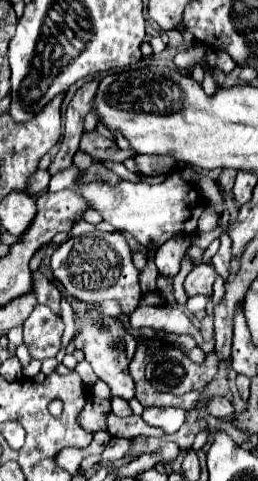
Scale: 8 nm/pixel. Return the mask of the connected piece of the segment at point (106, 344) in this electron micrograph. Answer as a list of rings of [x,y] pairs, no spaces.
[[[72,300],[72,306],[74,306],[74,318],[78,322],[84,322],[82,332],[74,338],[76,348],[80,348],[86,354],[86,360],[92,364],[96,376],[110,386],[112,396],[120,396],[124,400],[132,400],[134,392],[136,392],[136,386],[134,386],[134,380],[130,376],[128,364],[130,364],[130,360],[132,360],[132,356],[136,352],[134,338],[116,320],[106,320],[106,328],[94,328],[92,326],[92,318],[100,318],[100,314],[98,314],[98,310],[92,308],[92,304],[86,304],[86,302],[80,302],[80,300]]]

